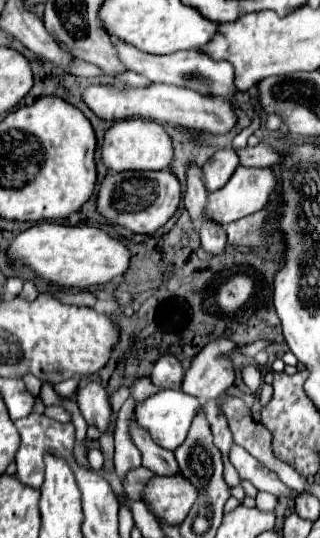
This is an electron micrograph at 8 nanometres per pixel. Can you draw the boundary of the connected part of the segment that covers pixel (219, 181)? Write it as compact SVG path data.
M220 149L216 151L202 167L202 181L206 191L216 191L226 185L226 181L236 171L238 161L232 149Z

